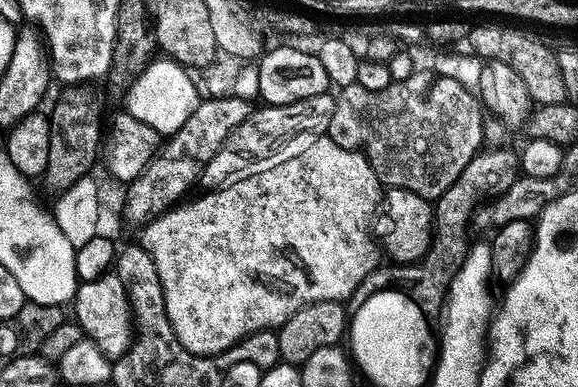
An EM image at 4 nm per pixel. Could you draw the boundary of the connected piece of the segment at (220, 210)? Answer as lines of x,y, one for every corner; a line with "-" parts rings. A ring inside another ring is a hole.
326,134
319,136
316,140
312,140
310,146
306,146
306,150
302,150
302,154
289,158
286,162
278,162
278,166
270,166
258,174
250,174
250,178
242,178
242,182
234,182
225,188
208,190
200,195
204,196
190,201
189,204
181,203
179,206
165,211
163,216
157,216
149,220
142,228
142,232
144,232
142,246
146,251
151,252
154,258
154,266
158,270
158,278
164,291
164,305
166,306
166,314
170,318
170,326
174,330
178,342
182,342
182,346
187,352
192,352
198,357
213,358
212,356
226,351
227,348
235,349
245,336
254,335
256,332
265,330
279,329
281,324
287,322
305,304
313,304
323,300
343,301
345,299
344,239
347,236
353,236
356,239
352,244
352,248
356,251
357,258
364,260
366,271
374,271
376,263
379,262
380,256
382,257
377,241
375,244
374,241
368,240
372,236
371,230
368,229
372,224
372,215
375,214
376,207
379,204
381,207
382,204
380,179
374,174
374,170
364,153
346,150
342,146
338,146
338,142
334,142

